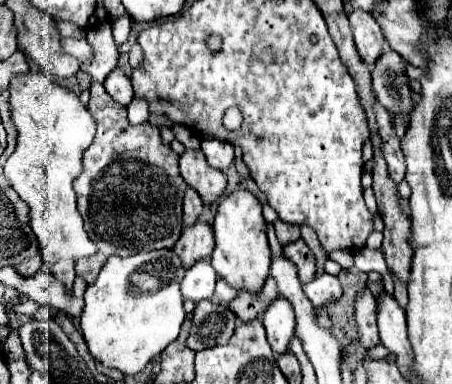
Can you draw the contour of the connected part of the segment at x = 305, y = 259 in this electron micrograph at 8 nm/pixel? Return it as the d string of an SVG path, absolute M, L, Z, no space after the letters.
M296 240L288 246L284 246L284 256L292 260L292 264L296 264L298 268L298 278L302 284L314 280L316 274L316 260L312 250L306 246L304 240Z

